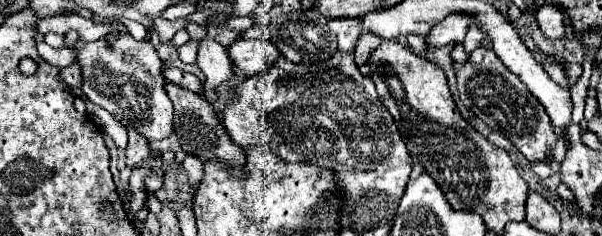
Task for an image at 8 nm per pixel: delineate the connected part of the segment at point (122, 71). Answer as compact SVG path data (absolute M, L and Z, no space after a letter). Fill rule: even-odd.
M120 32L110 40L98 40L90 44L78 42L78 62L82 64L82 92L88 100L118 120L134 128L148 142L164 140L172 132L172 102L166 96L162 80L162 60L158 58L150 40L136 40L128 32Z

